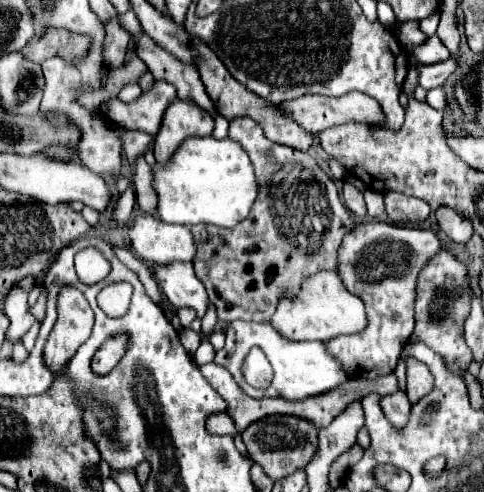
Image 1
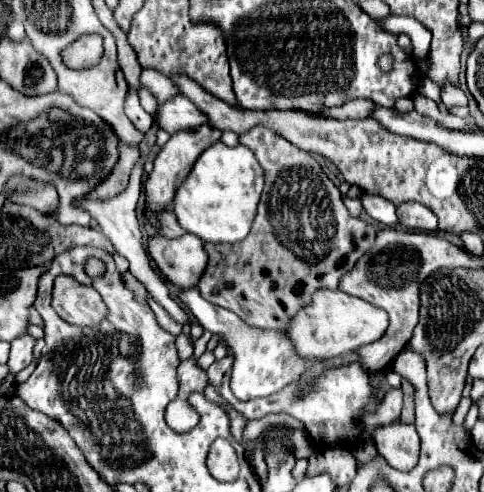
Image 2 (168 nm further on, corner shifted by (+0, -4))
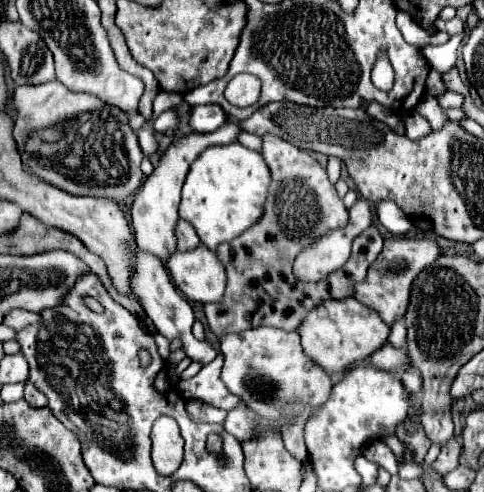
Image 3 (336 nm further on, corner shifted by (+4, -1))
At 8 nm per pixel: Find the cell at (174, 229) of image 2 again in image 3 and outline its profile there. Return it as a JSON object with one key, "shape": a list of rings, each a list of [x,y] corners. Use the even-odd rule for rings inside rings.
{"shape":[[[179,221],[179,225],[177,225],[177,239],[179,239],[179,245],[177,245],[179,251],[195,249],[201,243],[197,233],[195,233],[195,229],[187,221]]]}

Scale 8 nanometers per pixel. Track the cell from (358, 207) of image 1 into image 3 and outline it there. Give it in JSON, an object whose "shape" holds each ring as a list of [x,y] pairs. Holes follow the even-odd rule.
{"shape":[[[359,199],[351,209],[349,209],[349,225],[353,225],[353,229],[357,229],[357,233],[369,229],[371,225],[375,225],[375,209],[373,203]]]}

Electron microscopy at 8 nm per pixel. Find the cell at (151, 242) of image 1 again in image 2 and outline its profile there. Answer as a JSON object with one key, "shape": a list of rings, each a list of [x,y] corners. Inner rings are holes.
{"shape":[[[155,234],[147,242],[147,252],[155,260],[159,272],[181,288],[197,284],[207,264],[203,242],[193,234],[183,234],[175,240]]]}

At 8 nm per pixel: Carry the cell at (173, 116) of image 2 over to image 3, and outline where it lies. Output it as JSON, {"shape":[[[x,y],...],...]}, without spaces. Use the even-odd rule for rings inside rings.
{"shape":[[[197,105],[193,107],[191,127],[199,133],[211,133],[227,125],[227,115],[219,105]]]}

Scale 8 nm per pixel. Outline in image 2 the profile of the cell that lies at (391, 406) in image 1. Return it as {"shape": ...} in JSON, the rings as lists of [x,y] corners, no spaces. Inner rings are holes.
{"shape":[[[395,420],[387,426],[375,426],[373,442],[375,442],[379,454],[391,458],[387,462],[393,468],[397,468],[401,472],[409,472],[417,466],[419,436],[417,436],[415,424]]]}

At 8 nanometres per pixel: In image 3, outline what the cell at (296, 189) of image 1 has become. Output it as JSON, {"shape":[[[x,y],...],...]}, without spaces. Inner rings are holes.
{"shape":[[[263,137],[263,157],[271,169],[271,187],[265,203],[265,215],[253,229],[245,231],[231,243],[223,243],[217,249],[217,257],[227,269],[227,291],[219,303],[205,303],[203,311],[209,329],[215,337],[227,333],[241,333],[253,327],[277,327],[283,331],[297,331],[305,315],[329,299],[345,299],[353,295],[357,283],[367,275],[369,265],[383,249],[383,237],[377,227],[369,227],[353,239],[353,253],[345,269],[331,273],[317,285],[305,285],[293,277],[291,265],[299,249],[305,249],[309,241],[329,229],[341,229],[347,225],[347,209],[337,195],[335,187],[327,179],[325,169],[307,151],[287,143],[279,137]]]}

